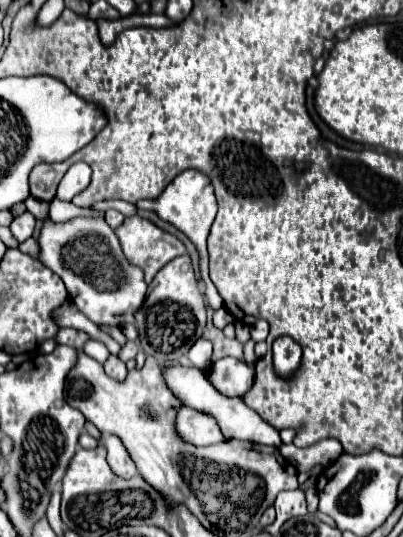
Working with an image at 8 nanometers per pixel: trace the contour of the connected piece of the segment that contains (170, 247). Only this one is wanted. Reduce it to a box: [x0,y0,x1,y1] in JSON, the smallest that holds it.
[114,215,186,283]

